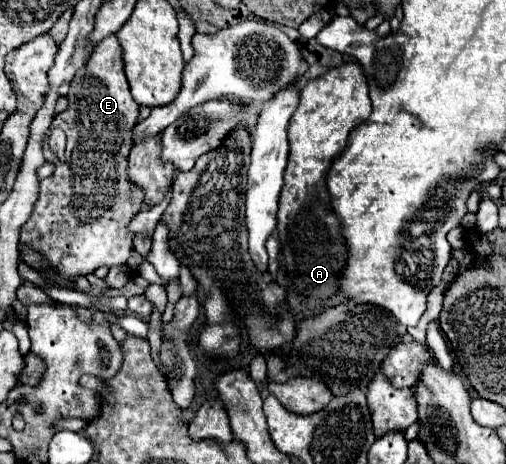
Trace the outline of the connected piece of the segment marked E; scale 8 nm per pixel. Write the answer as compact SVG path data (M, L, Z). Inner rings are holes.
M109 34L97 44L85 68L77 72L71 82L71 90L67 94L69 108L57 118L53 118L51 128L63 128L67 134L67 160L59 162L57 156L49 150L47 140L43 142L45 158L55 166L53 174L41 180L41 192L37 208L33 210L31 218L21 228L19 246L33 248L37 254L43 256L45 264L53 270L55 276L75 284L79 276L93 274L101 266L115 266L125 264L131 250L133 250L133 236L127 232L129 220L141 210L141 192L131 186L127 178L127 156L131 150L131 128L137 124L139 104L129 94L129 84L123 74L123 60L121 60L121 44L117 34Z

